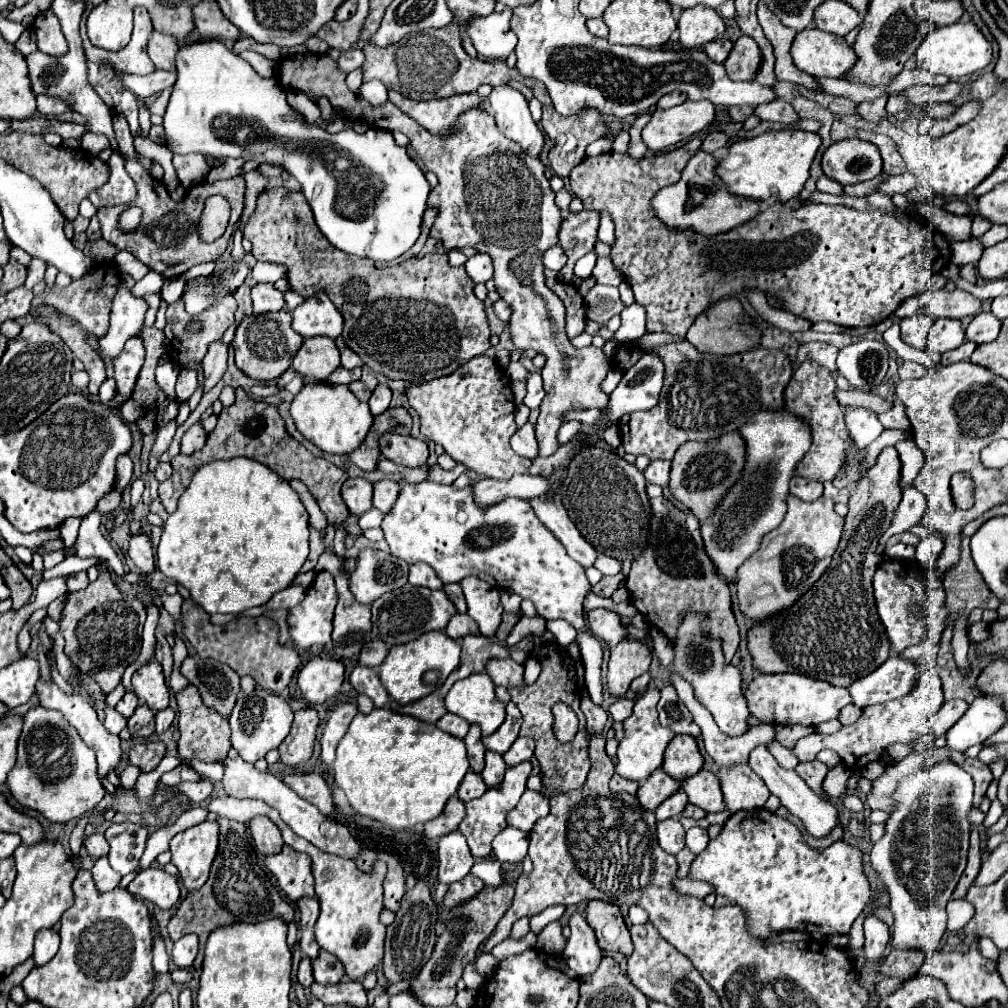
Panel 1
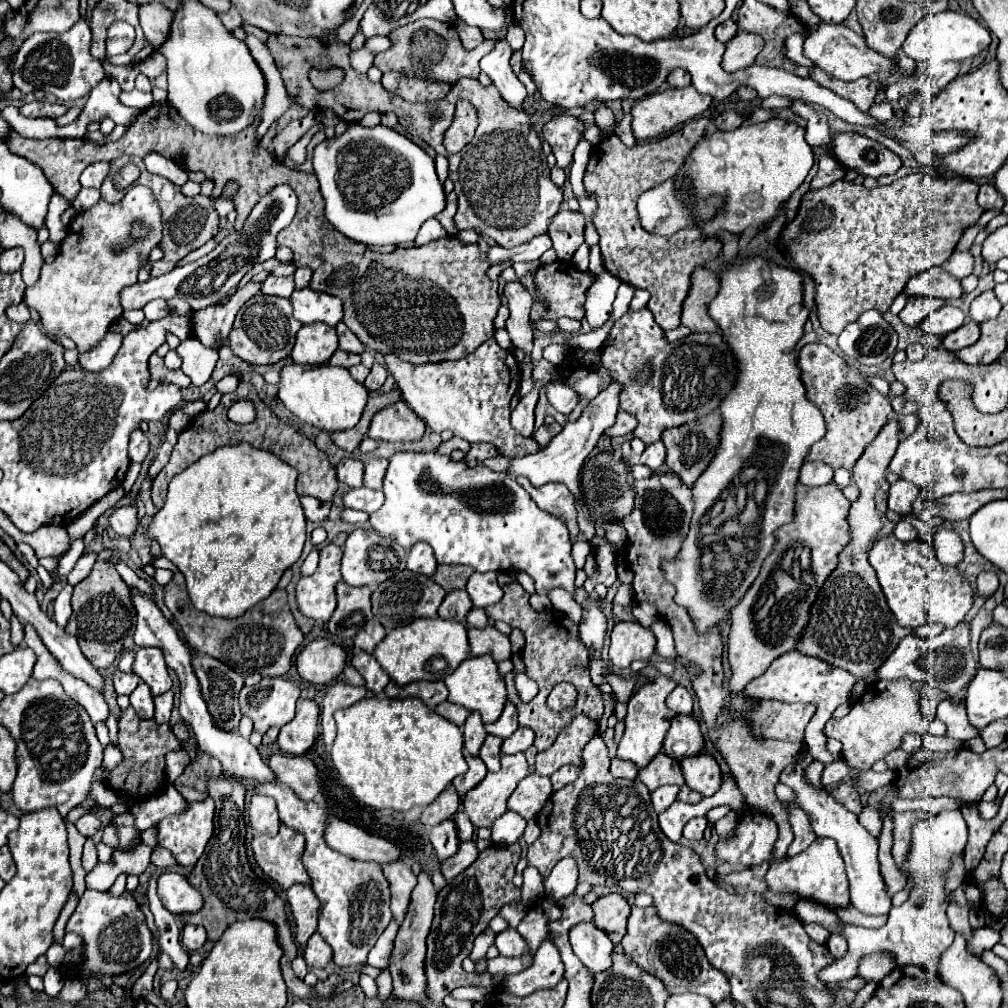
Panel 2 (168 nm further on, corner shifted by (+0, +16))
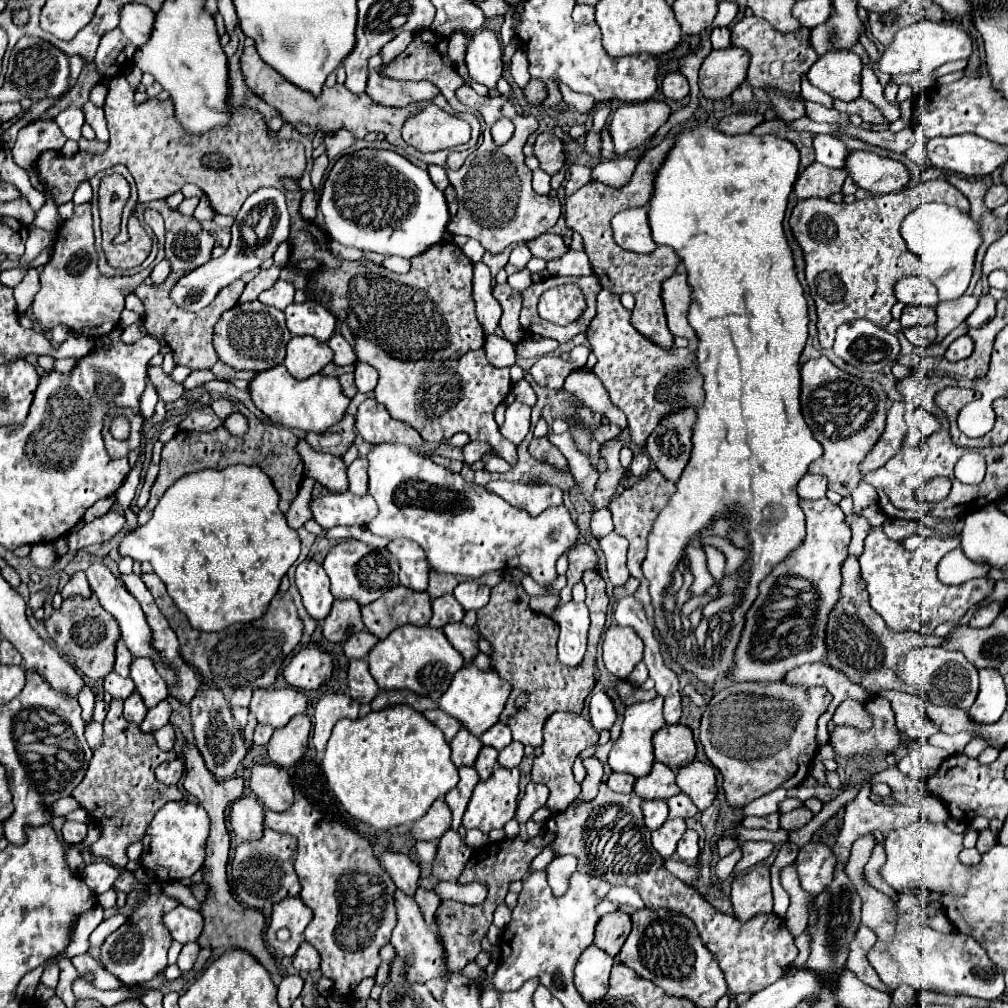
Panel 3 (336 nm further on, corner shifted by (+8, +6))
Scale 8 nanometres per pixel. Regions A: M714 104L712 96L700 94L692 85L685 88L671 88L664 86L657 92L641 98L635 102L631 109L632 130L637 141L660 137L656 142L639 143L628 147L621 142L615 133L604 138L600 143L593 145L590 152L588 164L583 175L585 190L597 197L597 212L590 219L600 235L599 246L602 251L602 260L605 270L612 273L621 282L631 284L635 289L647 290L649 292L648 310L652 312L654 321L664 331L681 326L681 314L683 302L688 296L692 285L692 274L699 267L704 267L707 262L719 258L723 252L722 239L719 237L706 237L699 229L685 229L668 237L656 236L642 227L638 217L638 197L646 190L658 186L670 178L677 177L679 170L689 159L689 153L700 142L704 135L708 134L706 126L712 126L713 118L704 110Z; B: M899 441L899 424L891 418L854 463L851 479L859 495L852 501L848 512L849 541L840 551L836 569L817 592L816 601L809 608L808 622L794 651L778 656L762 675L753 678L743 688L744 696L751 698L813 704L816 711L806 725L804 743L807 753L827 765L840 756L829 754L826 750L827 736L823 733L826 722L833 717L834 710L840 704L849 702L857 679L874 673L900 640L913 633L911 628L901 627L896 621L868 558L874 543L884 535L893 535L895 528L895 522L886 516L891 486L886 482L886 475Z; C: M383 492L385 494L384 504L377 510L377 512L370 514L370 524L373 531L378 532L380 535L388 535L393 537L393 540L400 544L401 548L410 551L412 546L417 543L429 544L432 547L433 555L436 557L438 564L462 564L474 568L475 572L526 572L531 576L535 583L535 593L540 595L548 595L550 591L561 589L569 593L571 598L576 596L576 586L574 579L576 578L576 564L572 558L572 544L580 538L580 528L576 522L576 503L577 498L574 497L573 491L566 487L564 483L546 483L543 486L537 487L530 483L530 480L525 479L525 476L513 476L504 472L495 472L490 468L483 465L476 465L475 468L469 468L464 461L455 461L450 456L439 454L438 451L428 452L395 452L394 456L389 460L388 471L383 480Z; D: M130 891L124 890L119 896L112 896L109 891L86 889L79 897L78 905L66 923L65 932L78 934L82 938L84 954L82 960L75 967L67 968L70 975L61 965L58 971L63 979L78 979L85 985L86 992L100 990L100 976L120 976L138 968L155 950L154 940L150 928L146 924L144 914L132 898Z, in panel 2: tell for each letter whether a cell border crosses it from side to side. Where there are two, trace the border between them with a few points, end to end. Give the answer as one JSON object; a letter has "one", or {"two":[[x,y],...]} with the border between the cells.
{"A":{"two":[[704,115],[688,120],[660,138]]},"B":{"two":[[795,648],[801,653],[823,659],[835,667],[841,667],[856,679]]},"C":{"two":[[514,479],[527,491],[531,499],[541,509],[555,515],[564,523],[572,541]]},"D":"one"}

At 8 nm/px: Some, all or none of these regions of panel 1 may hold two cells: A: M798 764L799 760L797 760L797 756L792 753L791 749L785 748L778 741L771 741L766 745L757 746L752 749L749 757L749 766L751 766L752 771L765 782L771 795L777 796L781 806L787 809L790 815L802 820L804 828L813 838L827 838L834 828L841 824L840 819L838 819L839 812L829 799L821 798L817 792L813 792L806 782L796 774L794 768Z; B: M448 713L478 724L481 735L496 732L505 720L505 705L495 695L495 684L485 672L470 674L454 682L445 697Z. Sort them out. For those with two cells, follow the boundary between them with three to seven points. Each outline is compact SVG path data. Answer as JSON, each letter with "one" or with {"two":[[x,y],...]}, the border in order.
{"A":{"two":[[765,745],[781,767],[793,770]]},"B":"one"}

